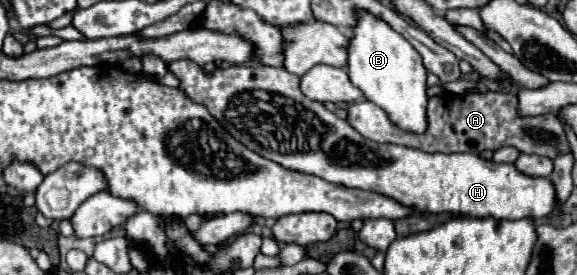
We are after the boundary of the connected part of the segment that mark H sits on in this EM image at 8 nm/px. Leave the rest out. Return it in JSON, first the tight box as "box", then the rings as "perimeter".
{"box":[168,59,556,219],"perimeter":[[[180,59],[180,61],[174,61],[168,65],[168,69],[180,79],[180,89],[186,91],[186,95],[196,101],[196,103],[202,103],[212,117],[218,119],[218,123],[228,131],[232,133],[238,141],[242,141],[248,149],[254,149],[258,155],[270,159],[270,161],[276,161],[280,163],[282,167],[286,169],[292,169],[292,171],[300,171],[300,173],[310,173],[310,175],[316,175],[324,181],[330,181],[330,183],[336,183],[336,185],[344,185],[344,187],[356,187],[356,189],[366,189],[366,191],[374,191],[374,193],[380,193],[380,195],[386,195],[394,201],[398,201],[400,205],[404,207],[410,207],[422,215],[434,215],[434,213],[454,213],[454,215],[470,215],[470,217],[494,217],[494,219],[524,219],[524,217],[534,217],[534,219],[540,219],[540,217],[546,217],[550,215],[554,209],[556,209],[556,195],[554,195],[554,187],[548,179],[542,179],[542,177],[526,177],[524,173],[518,173],[514,169],[514,165],[506,165],[506,163],[492,163],[492,161],[486,161],[478,155],[472,155],[472,153],[464,153],[464,155],[454,155],[454,153],[424,153],[420,149],[410,149],[410,147],[400,147],[400,145],[382,145],[382,143],[376,143],[376,141],[370,141],[366,137],[362,137],[348,121],[336,117],[332,111],[328,111],[322,103],[318,101],[310,101],[308,97],[304,97],[304,93],[300,91],[298,87],[298,77],[294,77],[292,73],[288,73],[286,69],[276,69],[276,67],[266,67],[266,65],[230,65],[230,67],[218,67],[214,69],[212,77],[206,77],[202,73],[202,69],[198,65],[194,65],[194,61],[188,61],[188,59]]]}

